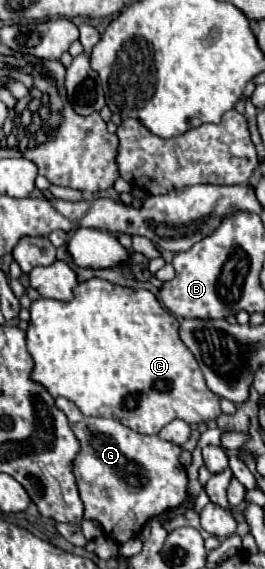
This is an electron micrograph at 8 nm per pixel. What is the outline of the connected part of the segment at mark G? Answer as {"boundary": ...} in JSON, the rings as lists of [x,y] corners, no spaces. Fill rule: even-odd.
{"boundary":[[[57,397],[57,407],[67,415],[81,441],[81,453],[73,467],[79,495],[85,503],[85,519],[101,523],[109,539],[121,545],[137,537],[149,517],[181,505],[187,489],[187,471],[179,461],[179,445],[163,441],[159,435],[137,433],[117,419],[85,417],[65,397]]]}

